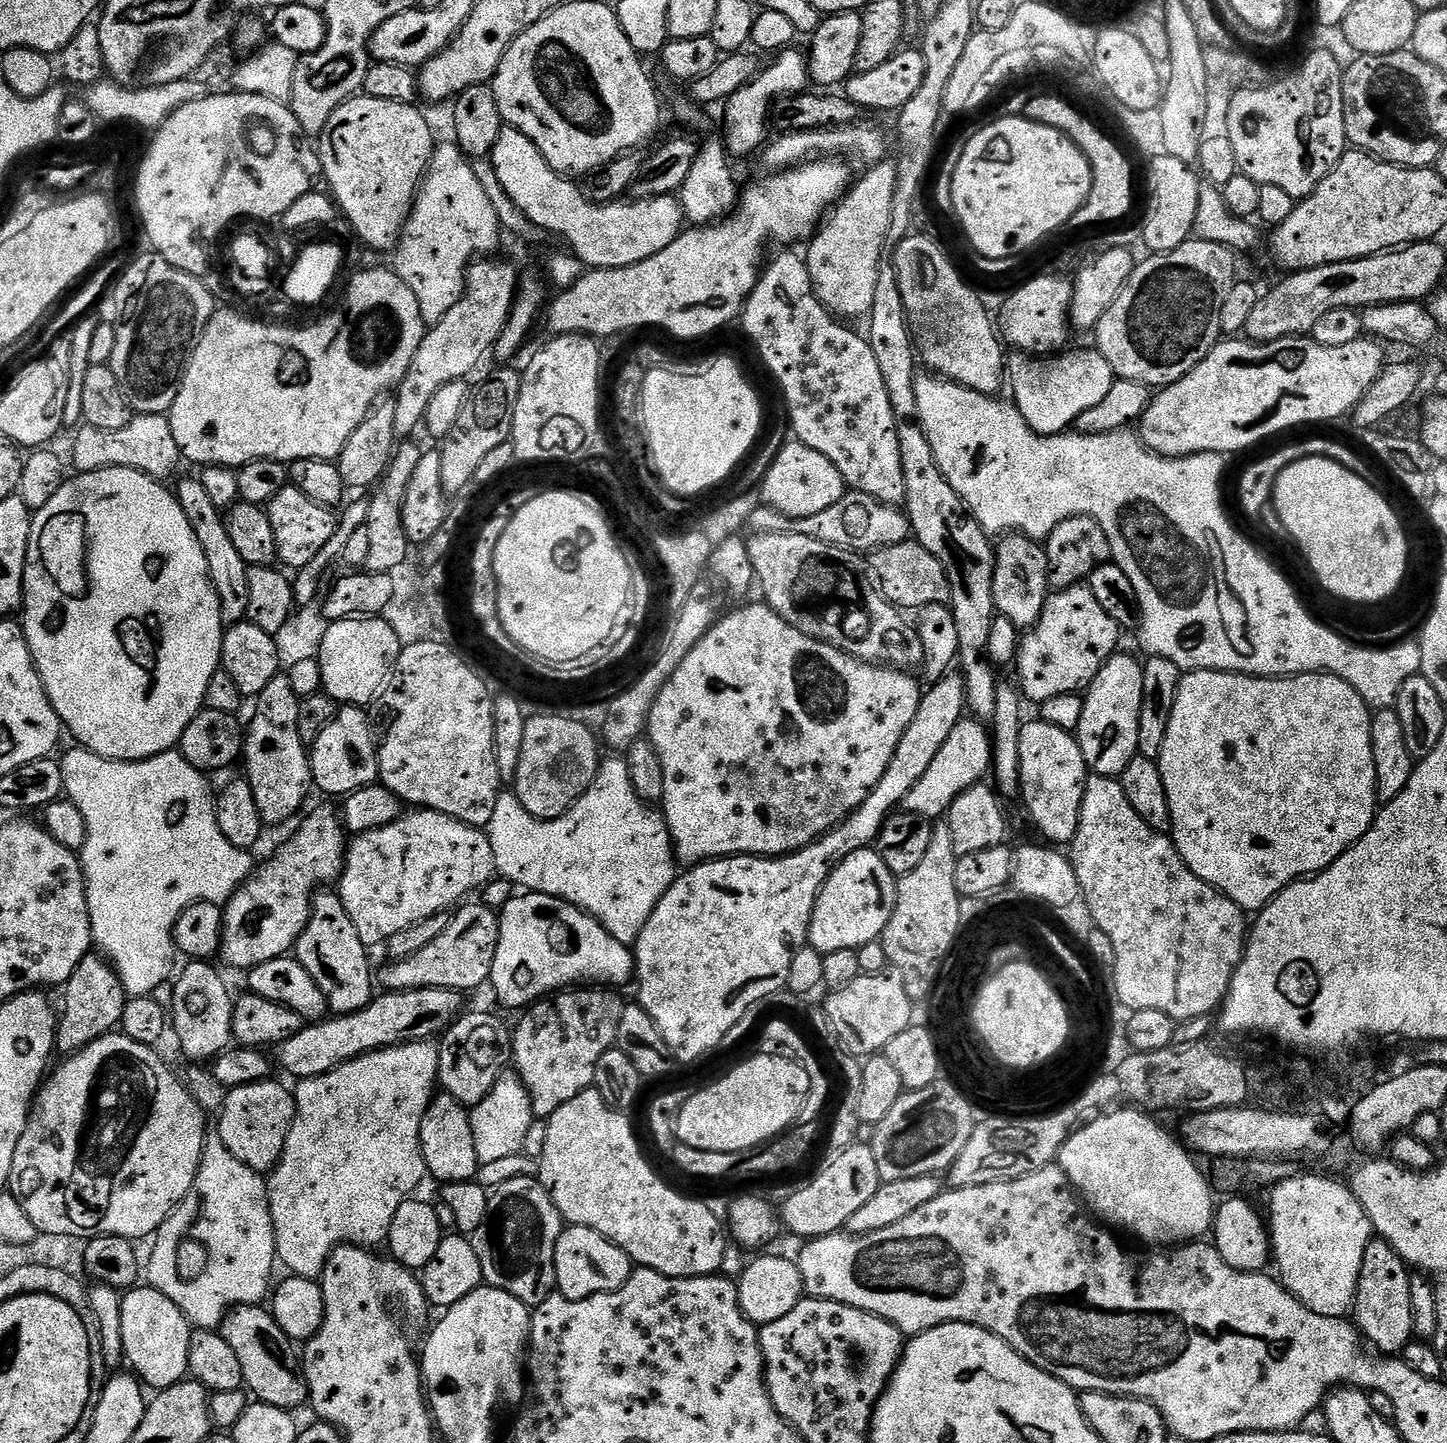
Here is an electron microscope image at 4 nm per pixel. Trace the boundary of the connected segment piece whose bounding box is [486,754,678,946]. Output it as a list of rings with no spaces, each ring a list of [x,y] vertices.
[[[620,754],[609,757],[609,760],[608,757],[601,759],[598,774],[586,794],[582,794],[570,810],[553,820],[534,818],[522,806],[515,791],[501,791],[494,805],[494,818],[490,818],[486,831],[496,872],[503,879],[509,880],[517,889],[557,896],[578,906],[583,912],[589,912],[615,940],[632,946],[654,906],[658,906],[662,894],[666,894],[675,882],[678,864],[674,859],[672,835],[668,832],[663,811],[638,798],[634,782],[630,782],[627,759]]]

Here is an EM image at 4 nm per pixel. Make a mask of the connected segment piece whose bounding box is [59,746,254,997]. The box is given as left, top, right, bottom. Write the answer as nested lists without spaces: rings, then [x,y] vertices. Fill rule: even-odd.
[[[72,746],[72,749],[65,756],[59,757],[59,762],[62,770],[62,782],[64,783],[64,796],[72,800],[74,806],[78,806],[78,810],[82,810],[82,818],[86,818],[86,842],[78,855],[84,866],[84,884],[88,888],[88,909],[90,910],[93,945],[116,969],[118,978],[129,997],[151,996],[159,993],[159,988],[168,979],[168,983],[173,979],[174,969],[177,967],[178,953],[174,942],[174,922],[178,922],[182,910],[186,910],[191,904],[198,903],[199,900],[221,906],[227,905],[229,898],[252,875],[254,871],[253,855],[251,851],[238,846],[230,846],[230,842],[226,842],[226,834],[222,834],[222,830],[218,830],[217,793],[214,788],[212,792],[211,786],[208,785],[209,777],[194,766],[190,766],[190,762],[186,762],[186,758],[178,750],[163,752],[145,760],[107,760],[98,754],[89,752],[86,748]]]

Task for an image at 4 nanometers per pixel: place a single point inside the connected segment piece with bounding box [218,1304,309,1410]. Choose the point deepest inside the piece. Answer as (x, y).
(263, 1349)

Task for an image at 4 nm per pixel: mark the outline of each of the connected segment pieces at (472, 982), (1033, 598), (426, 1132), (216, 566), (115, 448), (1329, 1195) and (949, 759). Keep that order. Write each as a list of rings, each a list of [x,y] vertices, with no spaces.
[[[483,902],[467,904],[455,913],[457,916],[453,915],[449,919],[446,930],[438,934],[430,946],[418,950],[418,954],[410,954],[410,958],[385,963],[385,968],[378,972],[379,983],[381,980],[389,992],[453,988],[456,992],[468,994],[471,988],[480,988],[483,984],[485,987],[492,978],[492,967],[498,950],[500,918],[497,909],[487,908]]]
[[[1008,534],[1001,544],[995,545],[996,565],[994,566],[994,606],[999,615],[1010,618],[1021,630],[1033,628],[1042,614],[1042,606],[1048,600],[1048,556],[1044,544],[1029,536]]]
[[[447,1094],[433,1095],[430,1106],[422,1118],[420,1145],[427,1175],[441,1185],[476,1180],[476,1171],[482,1168],[478,1150],[474,1150],[474,1130],[469,1109]]]
[[[198,478],[182,481],[180,485],[175,485],[174,491],[176,501],[182,506],[182,510],[186,510],[186,518],[190,518],[190,526],[194,526],[194,534],[198,534],[198,542],[202,542],[202,550],[206,550],[210,578],[220,599],[222,622],[225,626],[245,623],[250,606],[249,566],[242,562],[234,542],[230,542],[228,525],[221,509],[214,506],[213,500],[208,497]]]
[[[136,414],[133,415],[132,420],[126,426],[122,426],[122,430],[98,430],[97,428],[89,428],[87,426],[81,427],[80,433],[76,436],[76,441],[72,444],[72,460],[70,456],[70,464],[76,467],[75,471],[77,473],[82,472],[93,472],[99,468],[129,468],[130,470],[138,470],[139,472],[144,472],[147,476],[151,476],[161,482],[167,481],[167,476],[175,470],[179,464],[182,464],[182,457],[180,451],[178,450],[178,442],[174,442],[174,430],[170,430],[170,422],[168,421],[167,415],[164,414]]]
[[[1297,1174],[1275,1185],[1271,1192],[1266,1223],[1272,1238],[1274,1268],[1276,1264],[1280,1271],[1280,1283],[1298,1302],[1314,1310],[1314,1314],[1322,1314],[1326,1318],[1347,1317],[1356,1303],[1358,1274],[1362,1274],[1362,1258],[1366,1254],[1366,1246],[1374,1238],[1372,1223],[1366,1210],[1362,1210],[1358,1198],[1354,1198],[1347,1183],[1339,1184],[1324,1176]]]
[[[975,718],[960,720],[950,733],[950,738],[946,738],[946,746],[938,750],[938,758],[934,758],[933,764],[926,769],[926,774],[922,774],[922,779],[915,784],[914,790],[906,794],[903,811],[924,816],[933,822],[939,821],[947,813],[954,798],[958,798],[958,794],[970,790],[970,786],[981,783],[989,775],[991,763],[992,742],[989,729]]]

